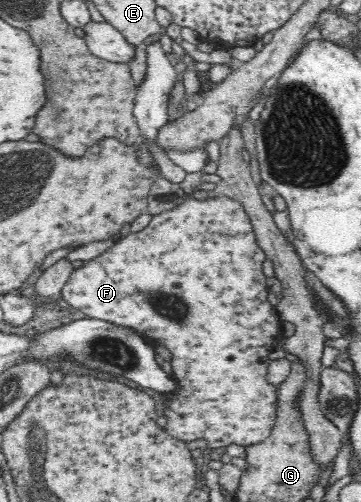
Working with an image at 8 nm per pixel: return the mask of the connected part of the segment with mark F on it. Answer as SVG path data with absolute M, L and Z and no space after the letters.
M225 195L203 200L188 197L183 203L176 205L169 211L162 211L152 216L147 227L144 227L141 231L116 239L111 247L97 255L97 257L82 261L81 266L74 268L69 279L63 284L60 295L62 301L66 301L67 305L79 309L81 313L89 318L100 319L123 328L130 328L150 341L159 343L169 349L172 355L173 373L171 375L175 382L179 384L179 387L175 391L164 395L167 398L168 405L170 405L170 408L167 411L165 410L165 416L168 419L165 429L171 436L175 436L175 438L184 442L203 437L208 441L206 448L220 451L229 443L246 446L267 439L276 416L277 386L269 383L265 379L265 374L269 362L271 362L269 353L283 339L283 336L281 319L275 308L267 300L269 289L265 284L267 276L263 274L263 262L265 260L265 250L259 246L253 224L239 201L231 199L231 197L225 197Z

